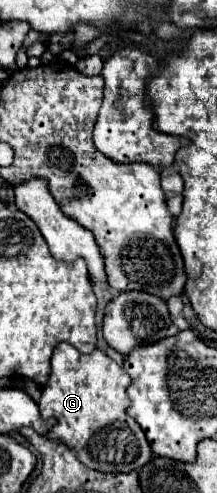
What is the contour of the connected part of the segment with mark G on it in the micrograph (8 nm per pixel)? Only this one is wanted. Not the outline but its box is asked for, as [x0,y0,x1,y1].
[39,342,151,472]

